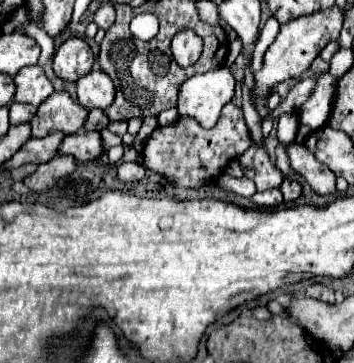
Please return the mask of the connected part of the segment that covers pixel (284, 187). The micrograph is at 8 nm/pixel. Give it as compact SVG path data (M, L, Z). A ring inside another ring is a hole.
M284 179L284 183L280 185L280 191L284 195L284 203L290 203L290 201L296 201L302 193L302 187L298 181L292 181L292 179Z

